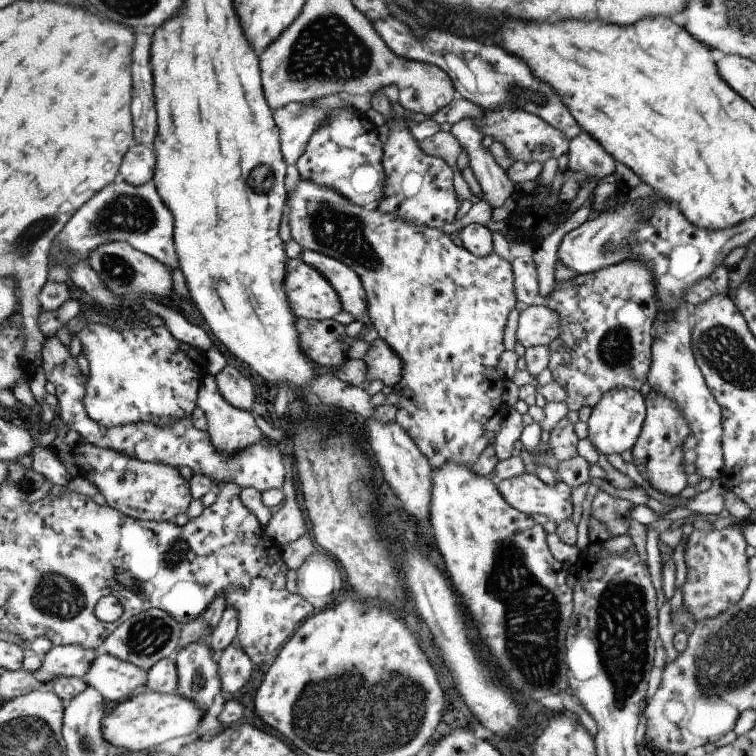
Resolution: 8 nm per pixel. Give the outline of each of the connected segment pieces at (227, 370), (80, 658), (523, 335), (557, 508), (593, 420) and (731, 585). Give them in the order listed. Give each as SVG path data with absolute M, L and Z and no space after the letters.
M226 365L215 375L221 398L239 410L250 411L255 404L255 388L249 378L241 374L235 366Z
M79 645L52 647L41 658L41 667L34 672L34 675L45 688L49 688L50 683L61 676L85 679L85 674L89 672L97 654L98 651L87 650Z
M539 304L524 309L519 314L516 340L525 348L548 346L561 336L561 318L551 306Z
M525 473L502 480L496 485L502 491L503 498L525 514L543 514L557 524L573 518L572 488L564 481L551 486L543 482L536 473Z
M635 388L613 389L602 398L592 410L588 422L588 439L595 446L599 456L613 456L623 454L627 450L633 450L638 442L639 431L643 424L645 414L645 402Z
M731 524L721 530L696 530L686 538L683 559L686 568L681 584L683 608L693 616L694 622L715 618L728 606L739 602L749 582L749 570L745 557L745 542L739 526Z

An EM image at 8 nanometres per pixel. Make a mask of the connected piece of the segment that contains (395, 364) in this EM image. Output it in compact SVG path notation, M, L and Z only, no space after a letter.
M378 338L367 352L367 358L362 359L367 366L366 380L381 380L384 385L396 387L403 378L403 359L398 351Z

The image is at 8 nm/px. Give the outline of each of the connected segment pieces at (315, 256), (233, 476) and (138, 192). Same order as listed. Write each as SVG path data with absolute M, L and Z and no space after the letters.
M304 250L301 258L330 279L331 286L335 287L342 298L343 310L349 312L356 320L368 316L370 303L366 286L363 286L362 278L356 270L339 259L313 250Z
M52 336L46 339L42 347L42 358L47 380L56 387L56 395L59 399L59 416L68 428L77 432L85 443L91 443L104 449L113 449L122 452L131 458L138 458L143 462L154 462L174 466L188 466L194 474L203 474L213 482L235 482L242 489L256 488L264 493L268 490L281 489L285 484L285 464L281 458L281 444L272 443L265 446L263 442L257 442L255 446L249 446L241 452L237 452L231 458L225 458L211 440L209 431L199 430L193 426L192 416L173 420L169 426L157 426L153 422L139 422L139 424L125 425L122 427L105 428L95 422L83 404L85 384L88 376L81 374L77 364L77 358L71 356L69 346L65 346L59 338Z
M149 180L143 186L133 186L130 182L112 182L111 185L95 194L85 206L79 209L78 213L67 222L62 233L56 238L53 248L57 244L63 246L63 254L59 254L55 268L48 266L48 282L64 283L70 278L71 268L79 264L81 260L88 260L90 254L104 244L109 242L126 242L134 246L137 250L150 254L153 258L159 259L159 262L166 263L171 269L179 269L179 256L175 246L174 239L174 212L170 210L166 202L163 202L162 195L159 194L158 187L154 180Z

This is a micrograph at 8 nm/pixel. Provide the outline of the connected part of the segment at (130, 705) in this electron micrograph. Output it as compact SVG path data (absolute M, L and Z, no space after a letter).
M144 689L133 697L111 705L111 708L103 722L103 734L109 744L126 748L127 751L155 749L161 742L167 742L171 738L181 738L197 732L201 728L201 722L206 712L199 708L198 703L182 694L161 694L161 692Z

